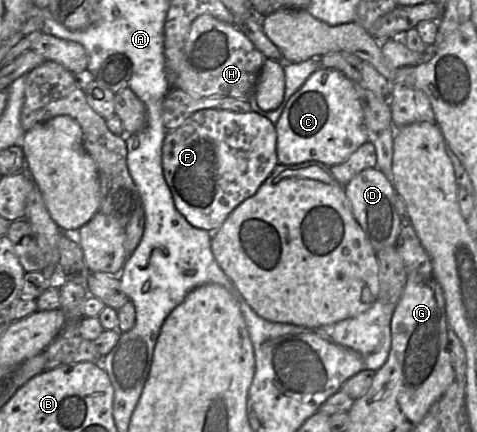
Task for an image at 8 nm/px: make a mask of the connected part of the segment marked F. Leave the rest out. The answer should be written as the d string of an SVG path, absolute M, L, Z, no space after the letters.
M201 109L177 129L166 133L162 146L164 178L176 209L194 227L211 233L218 230L233 210L253 196L274 171L278 163L275 124L250 111L236 113L219 109Z

